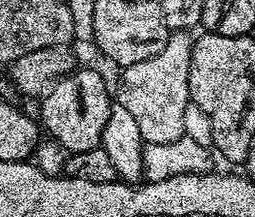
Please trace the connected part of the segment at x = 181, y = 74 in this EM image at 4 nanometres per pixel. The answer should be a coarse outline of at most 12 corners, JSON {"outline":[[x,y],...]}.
{"outline":[[193,35],[119,71],[145,143],[184,137]]}

